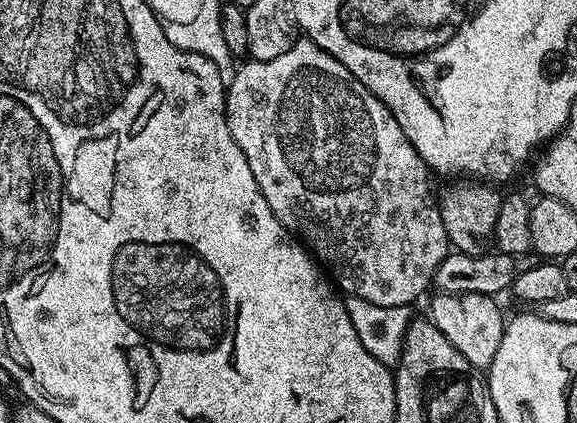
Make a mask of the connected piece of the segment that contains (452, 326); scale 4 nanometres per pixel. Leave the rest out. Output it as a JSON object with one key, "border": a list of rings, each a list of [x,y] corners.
{"border":[[[443,292],[434,297],[429,304],[428,319],[439,330],[443,330],[447,342],[451,342],[451,346],[455,346],[455,350],[459,350],[459,354],[463,354],[463,358],[467,358],[473,368],[488,369],[495,358],[495,350],[499,350],[499,342],[507,323],[506,317],[501,317],[501,308],[496,304],[498,301],[491,296],[466,292],[460,292],[457,296]]]}

